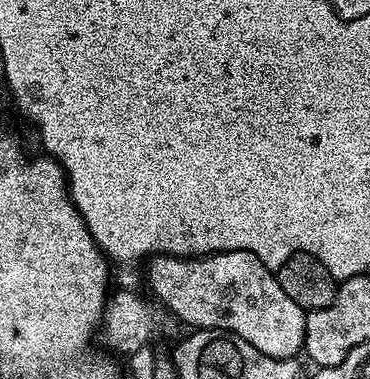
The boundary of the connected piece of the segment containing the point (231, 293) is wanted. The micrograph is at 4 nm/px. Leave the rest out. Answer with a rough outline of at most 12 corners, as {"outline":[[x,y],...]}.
{"outline":[[247,250],[148,257],[147,288],[193,330],[265,356],[305,347],[306,309]]}

